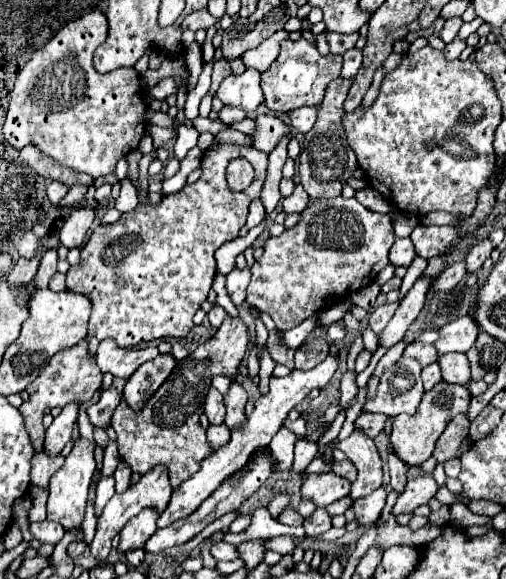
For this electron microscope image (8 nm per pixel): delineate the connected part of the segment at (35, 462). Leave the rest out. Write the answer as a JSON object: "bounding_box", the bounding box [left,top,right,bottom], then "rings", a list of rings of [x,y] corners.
{"bounding_box":[30,448,63,490],"rings":[[[42,448],[42,452],[36,452],[32,458],[32,472],[30,472],[32,486],[48,490],[50,476],[54,474],[54,470],[58,470],[62,466],[63,460],[63,456],[48,460],[48,454],[44,452],[44,448]]]}

